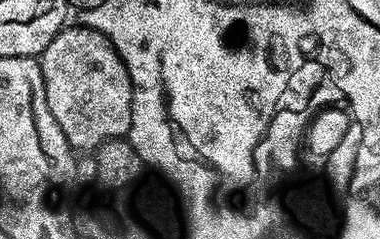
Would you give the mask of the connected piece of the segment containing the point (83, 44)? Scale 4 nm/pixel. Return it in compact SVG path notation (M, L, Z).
M65 26L38 57L42 70L42 93L46 95L47 105L50 106L55 121L62 126L72 149L92 154L108 140L127 137L132 125L132 83L118 50L114 50L106 34L93 28L72 27Z

